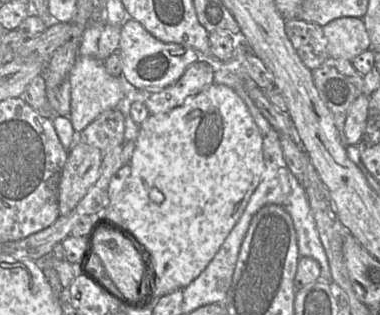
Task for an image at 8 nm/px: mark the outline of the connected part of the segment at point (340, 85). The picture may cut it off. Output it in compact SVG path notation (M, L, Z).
M328 57L312 70L312 77L320 97L333 115L340 142L347 147L345 120L353 101L364 94L364 76L357 72L351 61Z

